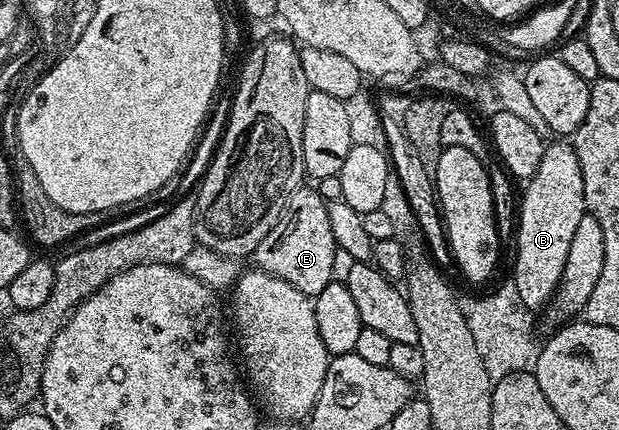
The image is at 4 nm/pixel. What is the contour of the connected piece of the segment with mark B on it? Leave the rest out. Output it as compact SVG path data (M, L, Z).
M550 142L543 147L536 174L525 181L522 209L518 212L518 253L512 279L529 310L551 303L568 262L568 248L580 220L588 215L584 202L584 178L576 150L570 142Z

